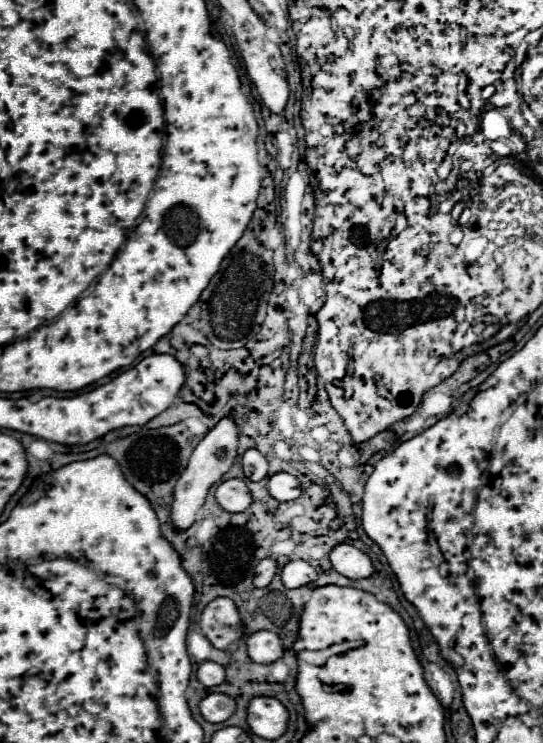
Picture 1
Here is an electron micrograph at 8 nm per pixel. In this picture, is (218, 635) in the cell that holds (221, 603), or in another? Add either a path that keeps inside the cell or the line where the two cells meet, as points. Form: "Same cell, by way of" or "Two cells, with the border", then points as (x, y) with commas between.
Same cell, by way of (223, 613)

